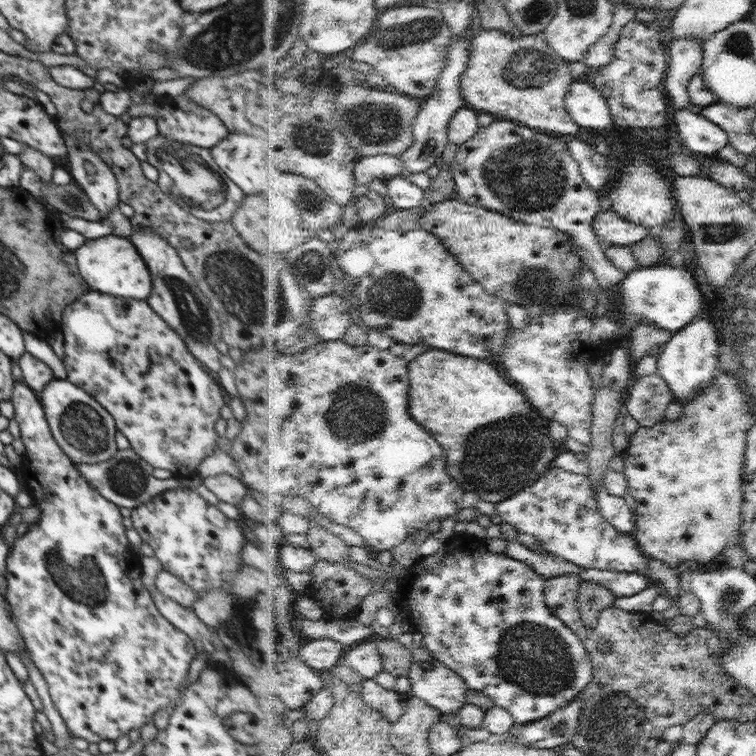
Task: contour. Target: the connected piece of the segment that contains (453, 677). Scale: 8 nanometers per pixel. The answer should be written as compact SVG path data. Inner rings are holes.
M423 642L415 643L412 647L415 652L415 659L409 674L413 680L411 695L426 700L444 714L460 715L464 706L468 704L468 690L471 689L468 681L459 672L456 672L456 669L452 669L444 664L444 661L440 661Z

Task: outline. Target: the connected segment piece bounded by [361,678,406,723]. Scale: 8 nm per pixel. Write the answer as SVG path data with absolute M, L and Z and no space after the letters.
M377 678L364 679L361 694L370 707L384 712L384 714L395 723L400 721L402 715L406 713L404 708L404 694L397 690L388 690L380 684Z

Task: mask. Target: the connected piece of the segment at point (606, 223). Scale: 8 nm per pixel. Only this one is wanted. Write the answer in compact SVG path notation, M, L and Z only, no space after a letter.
M613 207L611 209L602 210L595 221L595 231L601 240L609 240L612 246L633 246L647 236L661 236L664 227L648 228L644 225L634 225L634 222L622 219Z

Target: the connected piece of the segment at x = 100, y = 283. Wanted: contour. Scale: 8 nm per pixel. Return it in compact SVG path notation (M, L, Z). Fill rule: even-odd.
M108 235L86 242L74 250L78 271L90 290L127 299L147 300L152 292L150 271L137 248L128 238Z

